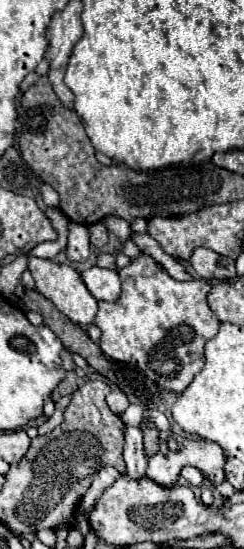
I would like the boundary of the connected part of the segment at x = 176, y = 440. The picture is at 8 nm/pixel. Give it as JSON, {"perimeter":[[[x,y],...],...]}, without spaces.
{"perimeter":[[[165,431],[159,435],[159,453],[149,457],[149,465],[147,465],[147,477],[161,483],[161,485],[173,485],[177,481],[177,473],[181,467],[185,465],[193,465],[197,467],[203,477],[211,483],[211,485],[221,485],[225,481],[223,475],[223,467],[225,467],[225,453],[219,445],[213,445],[213,441],[201,441],[201,439],[187,439],[181,435],[175,435],[173,431]]]}

